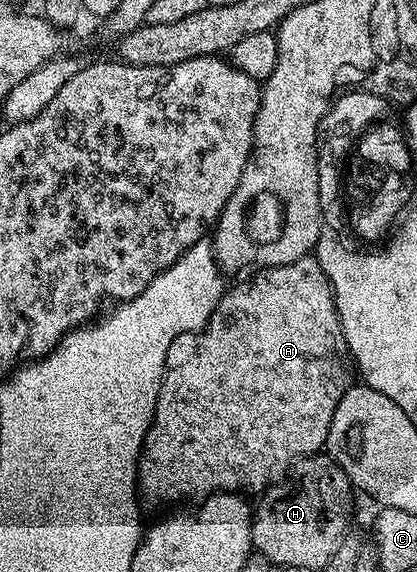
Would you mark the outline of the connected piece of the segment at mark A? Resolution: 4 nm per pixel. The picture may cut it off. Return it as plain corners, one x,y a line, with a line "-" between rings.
308,256
301,260
293,260
293,264
281,264
280,266
269,266
266,268
259,268
250,275
252,276
248,282
239,282
235,287
228,289
224,293
222,300
219,302
219,306
208,320
205,329
198,335
199,343
195,346
195,351
188,356
184,362
179,362
170,367
163,375
163,383
161,384
161,392
157,396
157,404
155,405
155,415
151,421
151,427
149,432
145,436
143,441
143,452
139,456
139,481
137,483
138,489
141,491
144,499
152,498
155,502
183,502
179,504
187,504
190,498
194,500
202,500
208,498
210,494
217,494
220,492
248,492
247,490
256,490
256,492
262,492
269,486
274,486
276,482
280,481
296,465
297,460
302,460
308,456
314,456
326,447
327,437
331,431
331,425
333,424
333,412
337,412
337,404
341,404
341,400
345,396
345,392
351,389
353,385
353,379
351,379
351,370
353,374
353,359
347,349
347,341
345,336
341,332
341,324
339,323
339,317
337,316
337,308
335,307
335,297
331,291
331,281
325,276
325,272
321,268
319,259
314,256

